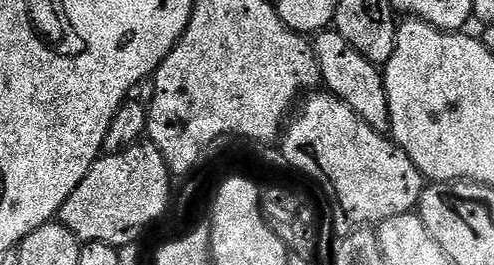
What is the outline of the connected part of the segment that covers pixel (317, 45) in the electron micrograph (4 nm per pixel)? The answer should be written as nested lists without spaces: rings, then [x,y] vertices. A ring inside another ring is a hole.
[[[334,29],[321,31],[314,36],[313,46],[319,62],[322,86],[330,94],[345,101],[345,105],[349,105],[353,113],[361,117],[361,121],[378,131],[390,132],[389,97],[385,93],[382,70],[376,64],[370,63],[361,53],[357,53],[357,49],[353,49],[353,45],[349,45],[349,41],[345,41],[345,37],[341,37],[341,33]]]

